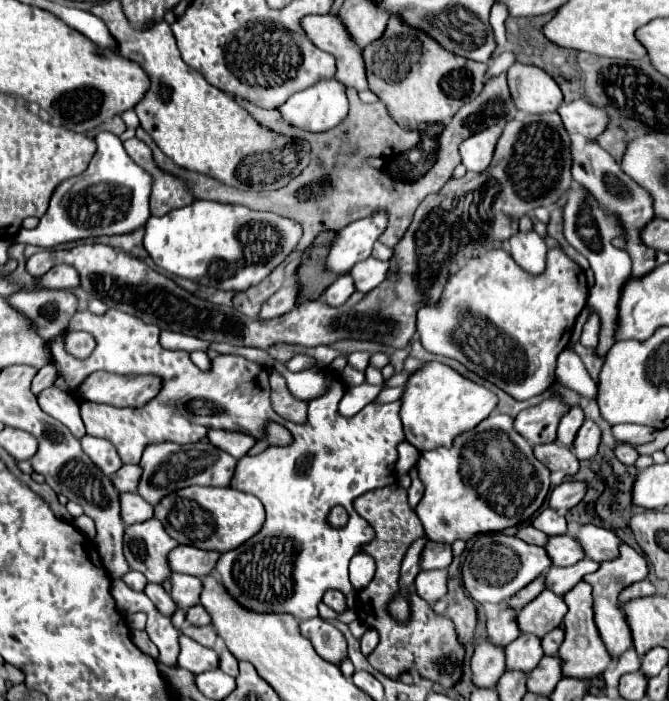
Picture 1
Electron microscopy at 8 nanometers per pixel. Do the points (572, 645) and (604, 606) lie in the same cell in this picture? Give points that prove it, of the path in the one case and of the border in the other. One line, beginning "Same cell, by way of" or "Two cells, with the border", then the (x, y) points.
Two cells, with the border (584, 581), (592, 586), (595, 624), (599, 629), (599, 634), (607, 650), (609, 650), (614, 659)

